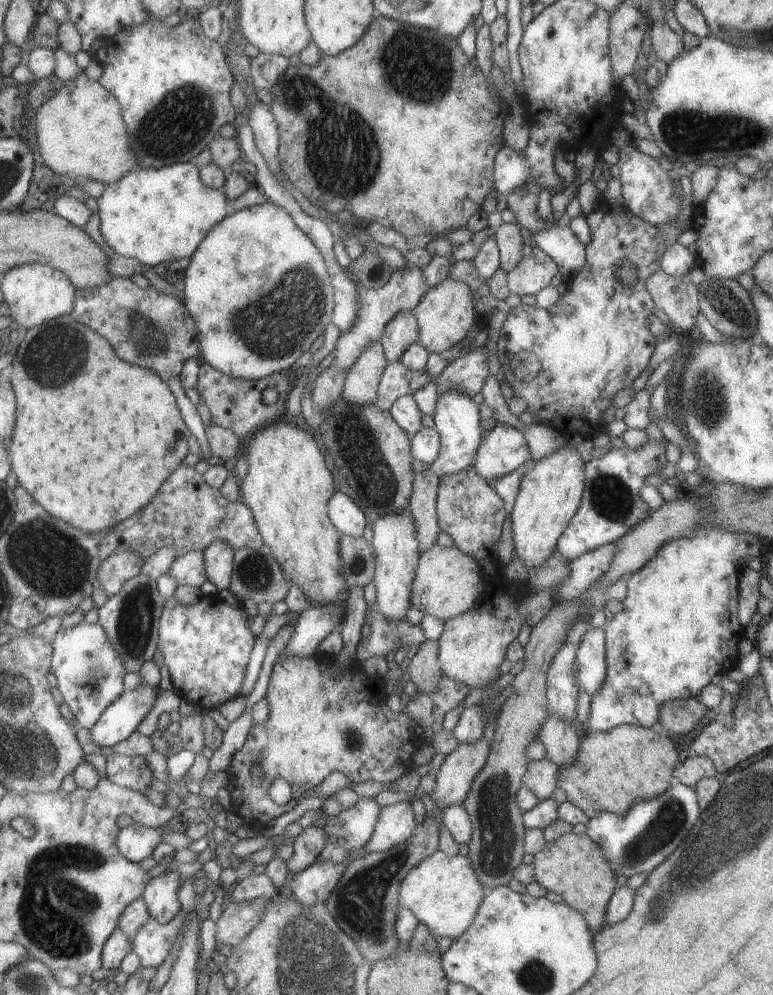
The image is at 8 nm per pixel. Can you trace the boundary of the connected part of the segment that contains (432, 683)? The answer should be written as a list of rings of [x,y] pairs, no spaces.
[[[426,639],[407,668],[410,678],[420,692],[434,692],[440,684],[442,672],[439,664],[438,640]]]

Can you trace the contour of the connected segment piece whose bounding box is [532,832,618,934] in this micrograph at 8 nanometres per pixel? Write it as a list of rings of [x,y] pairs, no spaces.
[[[566,832],[554,842],[546,842],[544,850],[533,856],[535,880],[548,891],[560,894],[564,902],[584,916],[593,934],[602,930],[606,908],[616,890],[615,872],[606,860],[604,851],[587,834]]]

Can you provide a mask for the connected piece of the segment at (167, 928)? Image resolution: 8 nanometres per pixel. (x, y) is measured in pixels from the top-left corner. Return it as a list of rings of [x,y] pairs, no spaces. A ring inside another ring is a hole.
[[[180,911],[168,924],[160,924],[152,916],[142,924],[131,940],[142,967],[158,968],[166,960],[185,917],[186,913]]]

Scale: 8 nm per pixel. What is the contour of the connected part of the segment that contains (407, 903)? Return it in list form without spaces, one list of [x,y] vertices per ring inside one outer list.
[[[438,849],[414,866],[402,880],[399,908],[414,912],[416,920],[426,924],[435,937],[448,937],[454,941],[470,928],[486,893],[470,864],[470,858],[461,855],[449,857]]]

